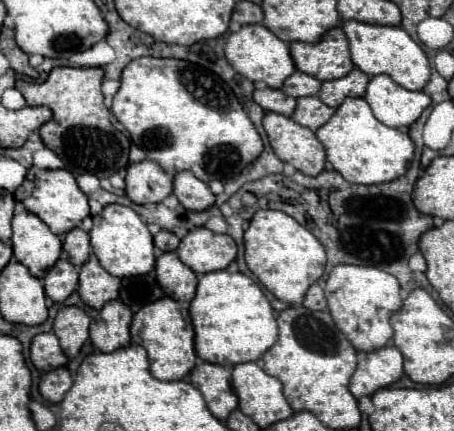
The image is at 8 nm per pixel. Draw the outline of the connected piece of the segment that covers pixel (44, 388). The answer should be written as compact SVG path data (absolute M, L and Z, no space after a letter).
M57 367L43 373L39 381L39 393L49 403L59 403L71 385L73 385L73 377L69 375L67 367Z

